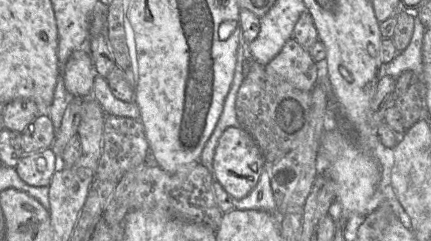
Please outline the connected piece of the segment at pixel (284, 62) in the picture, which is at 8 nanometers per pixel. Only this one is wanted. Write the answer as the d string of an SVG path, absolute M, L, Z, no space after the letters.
M294 38L284 44L265 69L268 74L279 75L303 91L312 91L320 79L319 64Z

